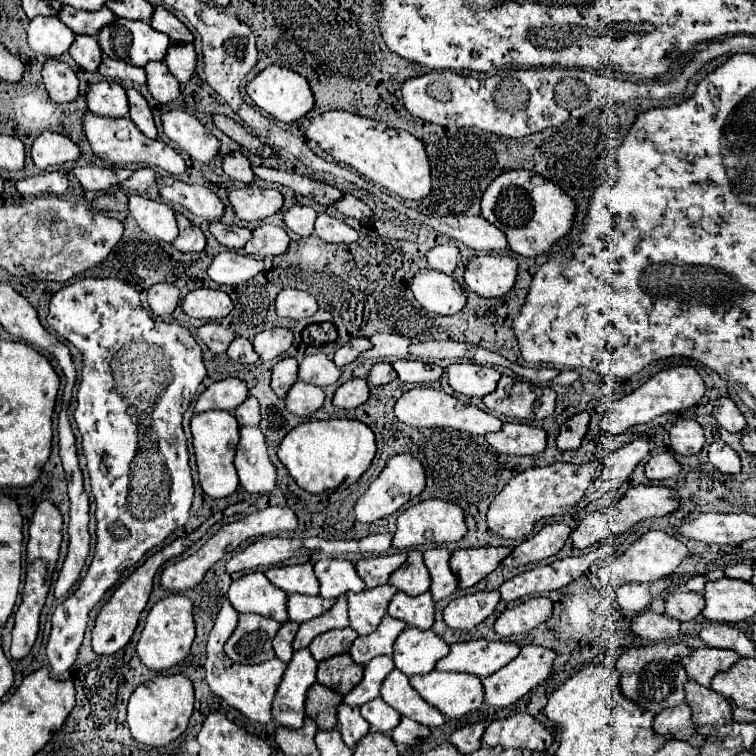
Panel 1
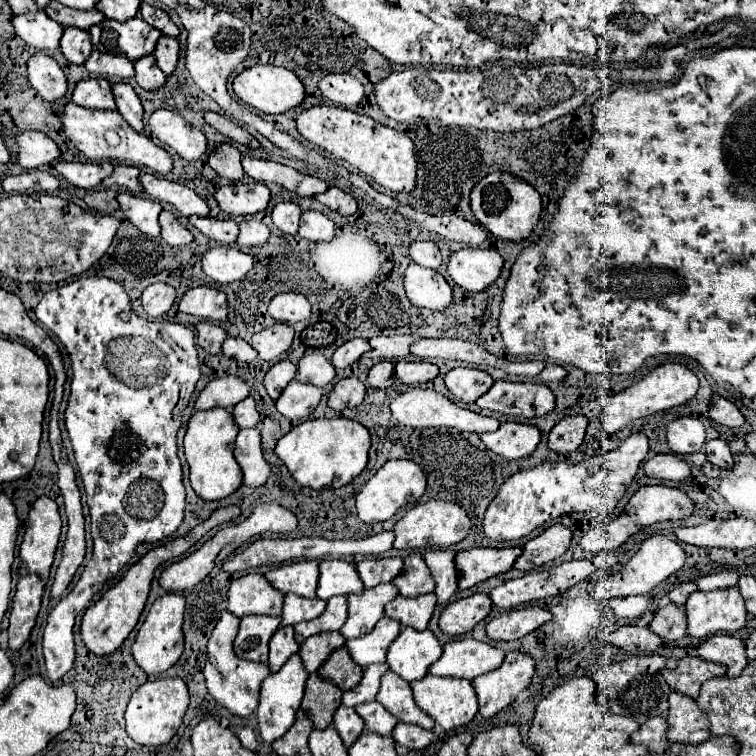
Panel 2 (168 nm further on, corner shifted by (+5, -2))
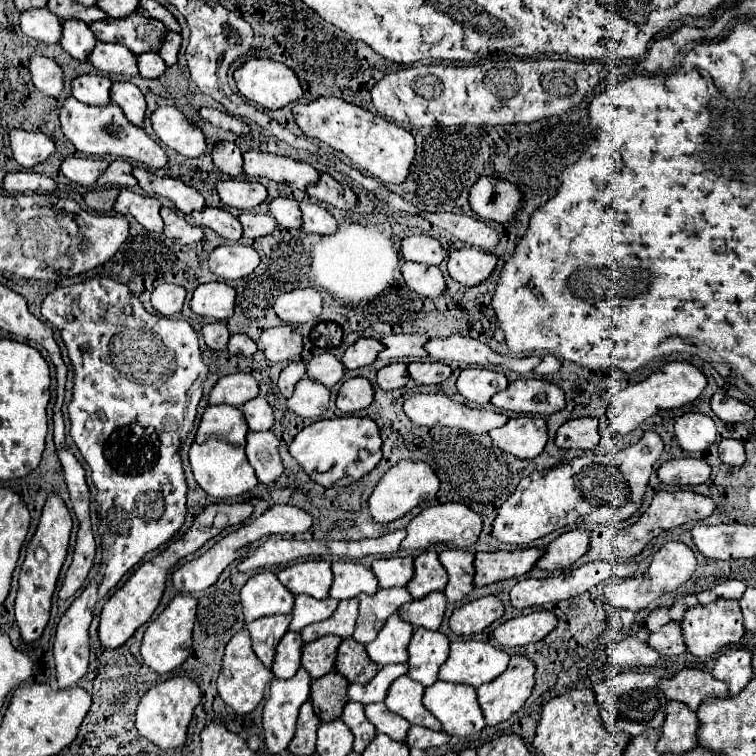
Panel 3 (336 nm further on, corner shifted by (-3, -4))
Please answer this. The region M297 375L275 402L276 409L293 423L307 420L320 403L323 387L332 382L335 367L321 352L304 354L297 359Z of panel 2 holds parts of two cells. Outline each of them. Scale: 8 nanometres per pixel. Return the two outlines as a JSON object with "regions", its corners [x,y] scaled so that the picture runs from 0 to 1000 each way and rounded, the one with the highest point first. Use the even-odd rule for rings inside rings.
{"regions":[[[[419,463],[411,468],[402,468],[393,475],[393,503],[397,507],[417,509],[421,513],[427,513],[434,507],[439,505],[443,492],[443,485],[425,466]]],[[[389,501],[376,513],[364,537],[376,553],[382,554],[384,558],[396,560],[407,554],[407,550],[423,533],[426,522],[427,513],[397,507],[396,503]]]]}

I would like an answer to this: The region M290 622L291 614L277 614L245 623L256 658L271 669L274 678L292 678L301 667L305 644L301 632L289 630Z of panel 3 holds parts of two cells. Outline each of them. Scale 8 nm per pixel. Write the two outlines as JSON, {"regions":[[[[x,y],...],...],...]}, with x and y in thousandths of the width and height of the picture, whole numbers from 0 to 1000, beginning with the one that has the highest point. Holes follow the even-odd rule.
{"regions":[[[[366,812],[324,824],[336,865],[351,882],[360,881],[365,856],[382,833],[384,823],[385,812]]],[[[381,833],[368,851],[362,876],[356,882],[362,897],[381,898],[389,896],[398,882],[399,856],[402,848],[398,836]]]]}

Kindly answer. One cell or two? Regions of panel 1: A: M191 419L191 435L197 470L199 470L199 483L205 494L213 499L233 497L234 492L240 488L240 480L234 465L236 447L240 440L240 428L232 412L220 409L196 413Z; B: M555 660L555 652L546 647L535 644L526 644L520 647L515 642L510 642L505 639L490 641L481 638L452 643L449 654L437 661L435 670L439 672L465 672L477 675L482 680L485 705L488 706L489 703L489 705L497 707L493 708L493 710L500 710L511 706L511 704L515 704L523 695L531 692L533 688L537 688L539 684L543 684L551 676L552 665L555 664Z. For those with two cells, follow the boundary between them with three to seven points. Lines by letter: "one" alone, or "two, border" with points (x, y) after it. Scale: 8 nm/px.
A: one
B: two, border (520, 647), (513, 658), (482, 680)

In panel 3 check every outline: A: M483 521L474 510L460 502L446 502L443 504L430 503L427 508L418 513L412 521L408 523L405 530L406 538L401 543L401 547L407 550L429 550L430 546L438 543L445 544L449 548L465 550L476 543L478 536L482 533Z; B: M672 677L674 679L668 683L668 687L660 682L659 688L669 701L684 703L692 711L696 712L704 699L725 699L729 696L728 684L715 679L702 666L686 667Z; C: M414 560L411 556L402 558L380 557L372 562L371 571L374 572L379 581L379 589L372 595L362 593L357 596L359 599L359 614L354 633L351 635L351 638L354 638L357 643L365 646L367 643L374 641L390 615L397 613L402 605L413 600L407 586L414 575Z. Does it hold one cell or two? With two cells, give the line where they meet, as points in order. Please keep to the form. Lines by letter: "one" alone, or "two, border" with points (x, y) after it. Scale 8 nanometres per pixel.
A: one
B: one
C: two, border (406, 587), (392, 587), (379, 588)

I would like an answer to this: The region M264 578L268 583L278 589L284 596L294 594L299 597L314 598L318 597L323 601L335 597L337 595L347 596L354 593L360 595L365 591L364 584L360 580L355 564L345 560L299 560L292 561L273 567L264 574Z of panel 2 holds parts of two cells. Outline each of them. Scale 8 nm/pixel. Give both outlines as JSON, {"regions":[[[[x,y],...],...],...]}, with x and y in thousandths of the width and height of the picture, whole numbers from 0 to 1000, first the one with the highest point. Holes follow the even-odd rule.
{"regions":[[[[456,741],[422,742],[421,775],[418,787],[422,792],[433,795],[446,787],[459,788],[468,784],[476,787],[483,782],[470,746]]],[[[396,741],[361,750],[349,759],[354,771],[376,788],[389,786],[396,790],[419,790],[422,742]]]]}

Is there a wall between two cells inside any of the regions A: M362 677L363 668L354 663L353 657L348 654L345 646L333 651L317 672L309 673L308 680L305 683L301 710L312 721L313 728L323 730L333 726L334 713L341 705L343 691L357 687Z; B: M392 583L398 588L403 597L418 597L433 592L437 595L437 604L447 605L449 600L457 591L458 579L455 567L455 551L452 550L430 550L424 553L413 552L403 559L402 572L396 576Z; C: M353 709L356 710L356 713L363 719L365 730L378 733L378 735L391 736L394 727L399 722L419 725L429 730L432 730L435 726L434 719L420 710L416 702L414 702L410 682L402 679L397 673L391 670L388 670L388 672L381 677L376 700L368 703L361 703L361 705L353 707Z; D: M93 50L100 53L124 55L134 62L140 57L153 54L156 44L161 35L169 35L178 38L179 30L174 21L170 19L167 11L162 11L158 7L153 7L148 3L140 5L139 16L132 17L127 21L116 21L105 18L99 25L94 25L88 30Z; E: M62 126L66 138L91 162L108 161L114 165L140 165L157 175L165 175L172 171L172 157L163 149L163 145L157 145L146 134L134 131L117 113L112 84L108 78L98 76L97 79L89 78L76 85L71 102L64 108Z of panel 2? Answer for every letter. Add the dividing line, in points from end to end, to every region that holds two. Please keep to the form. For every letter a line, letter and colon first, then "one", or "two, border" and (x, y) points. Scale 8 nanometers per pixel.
A: two, border (317, 672), (322, 678), (333, 682), (342, 692)
B: two, border (423, 556), (422, 558), (434, 582), (433, 592)
C: two, border (376, 700), (388, 710), (399, 721)
D: two, border (139, 16), (151, 25), (162, 34)
E: two, border (71, 102), (73, 101), (80, 106), (90, 108), (116, 110)

